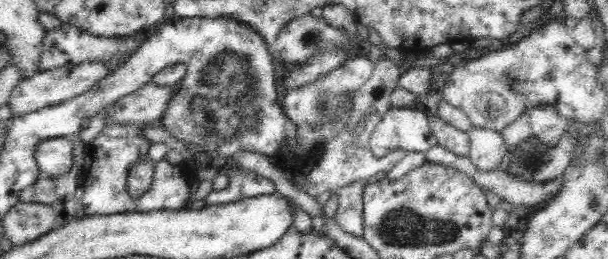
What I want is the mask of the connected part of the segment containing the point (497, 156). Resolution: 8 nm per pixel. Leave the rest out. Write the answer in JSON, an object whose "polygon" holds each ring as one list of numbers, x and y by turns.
{"polygon":[[472,127,468,132,470,136,469,159,475,169,485,173,496,171,508,152,499,131,487,128]]}

